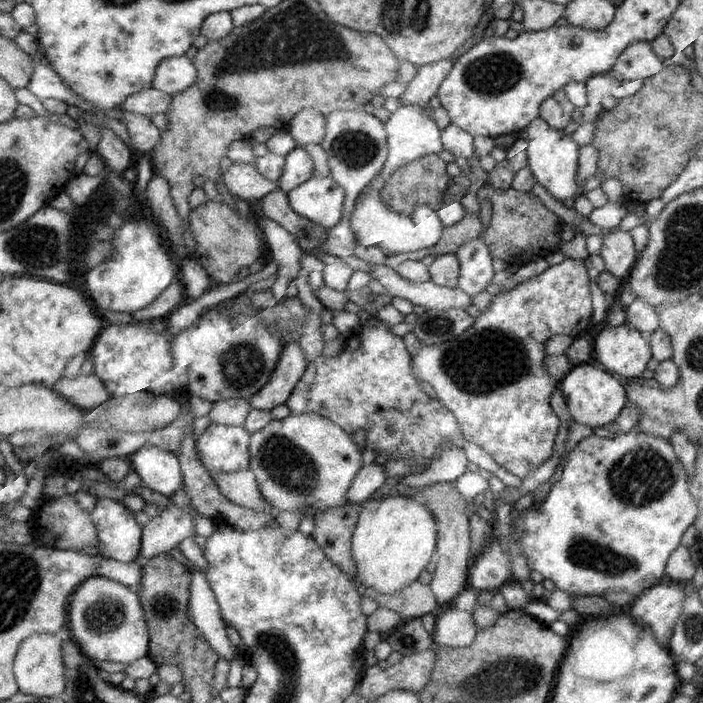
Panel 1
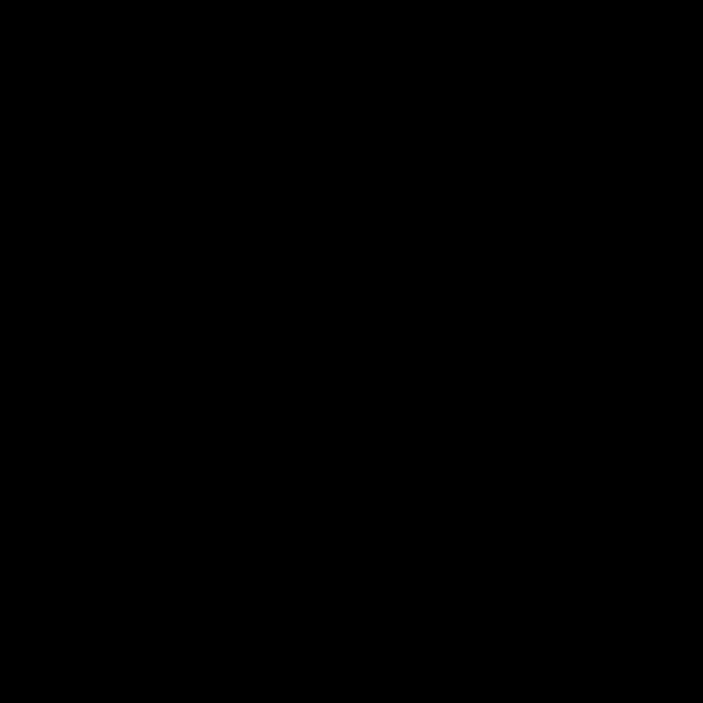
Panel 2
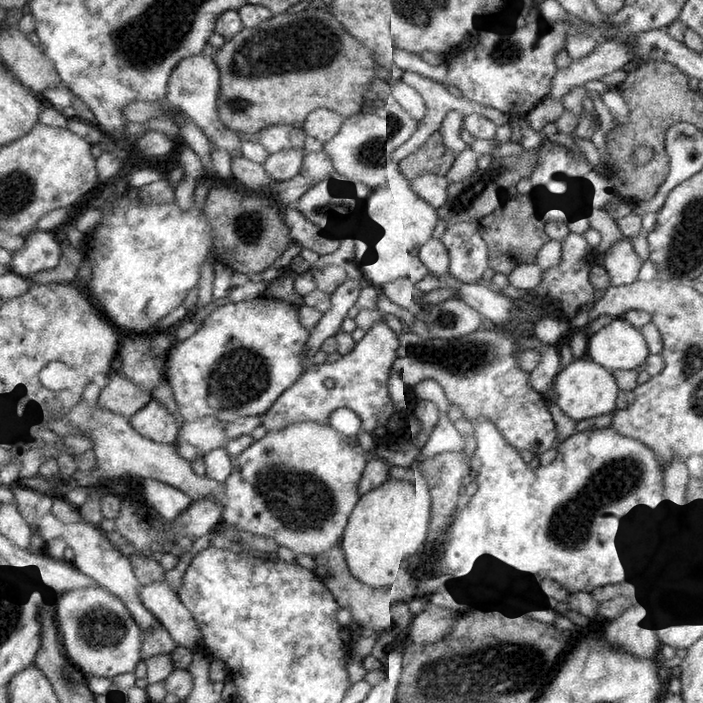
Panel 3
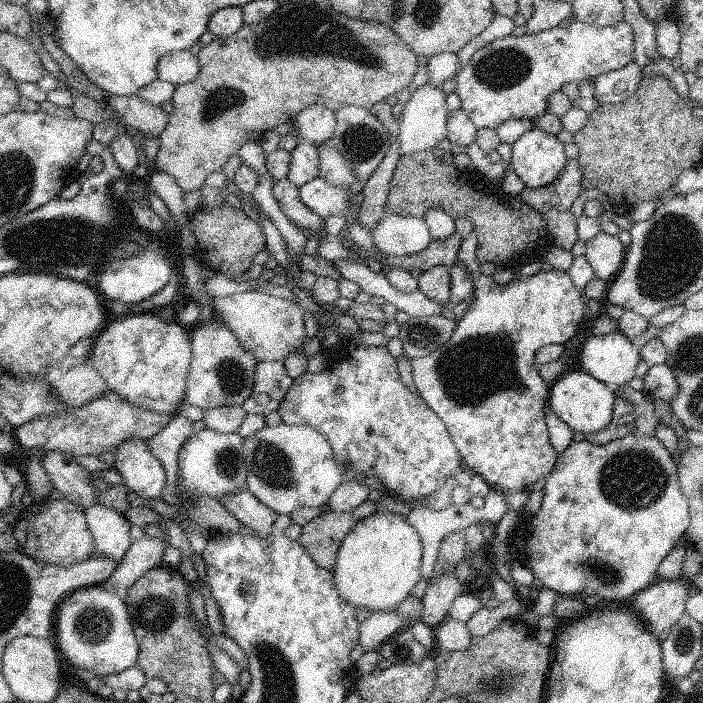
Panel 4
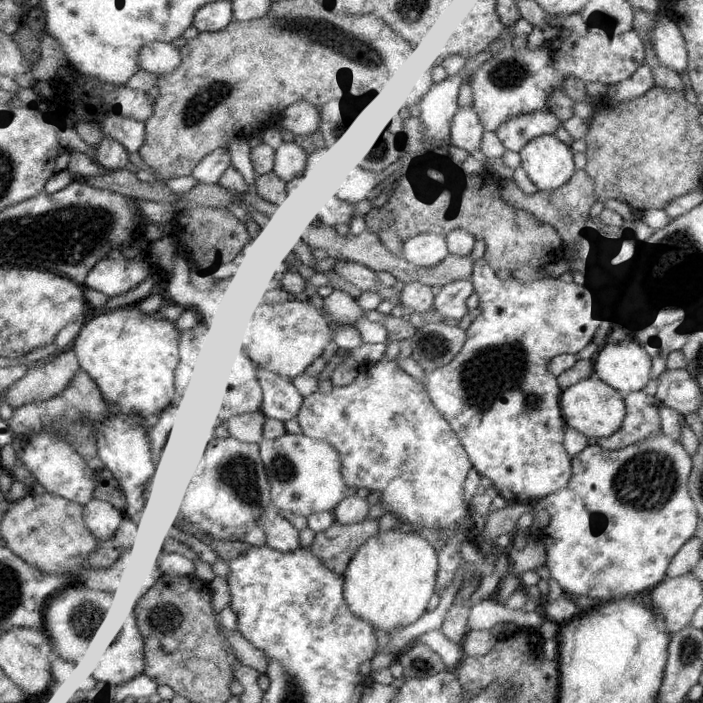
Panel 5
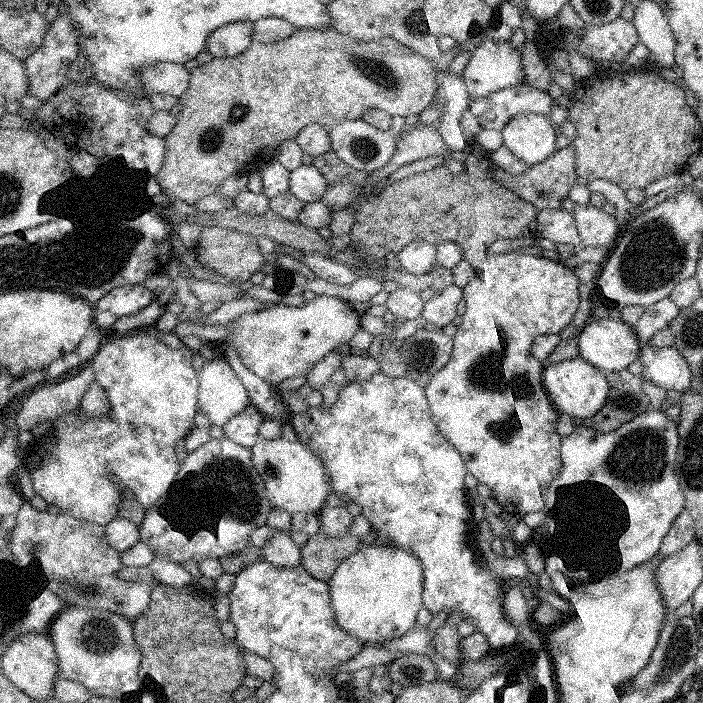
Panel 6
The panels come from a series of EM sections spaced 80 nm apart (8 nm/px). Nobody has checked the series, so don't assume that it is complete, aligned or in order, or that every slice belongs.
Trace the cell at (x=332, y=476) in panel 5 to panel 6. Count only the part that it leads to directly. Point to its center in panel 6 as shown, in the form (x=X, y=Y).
(x=295, y=474)

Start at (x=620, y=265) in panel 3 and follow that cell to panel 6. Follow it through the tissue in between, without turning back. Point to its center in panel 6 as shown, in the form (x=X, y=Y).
(x=596, y=229)

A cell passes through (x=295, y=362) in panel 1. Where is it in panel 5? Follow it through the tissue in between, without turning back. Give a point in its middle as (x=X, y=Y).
(x=282, y=401)

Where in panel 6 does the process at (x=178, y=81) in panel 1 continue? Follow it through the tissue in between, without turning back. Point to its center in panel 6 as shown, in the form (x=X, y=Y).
(x=163, y=78)

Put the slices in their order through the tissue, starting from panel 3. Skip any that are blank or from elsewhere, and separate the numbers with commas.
3, 1, 4, 5, 6

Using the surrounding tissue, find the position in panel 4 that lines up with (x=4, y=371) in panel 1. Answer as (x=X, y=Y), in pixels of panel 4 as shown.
(x=14, y=364)

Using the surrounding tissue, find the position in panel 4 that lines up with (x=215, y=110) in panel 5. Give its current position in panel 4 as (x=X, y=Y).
(x=228, y=118)

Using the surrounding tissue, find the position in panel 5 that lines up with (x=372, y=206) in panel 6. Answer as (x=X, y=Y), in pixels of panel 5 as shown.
(x=383, y=202)

